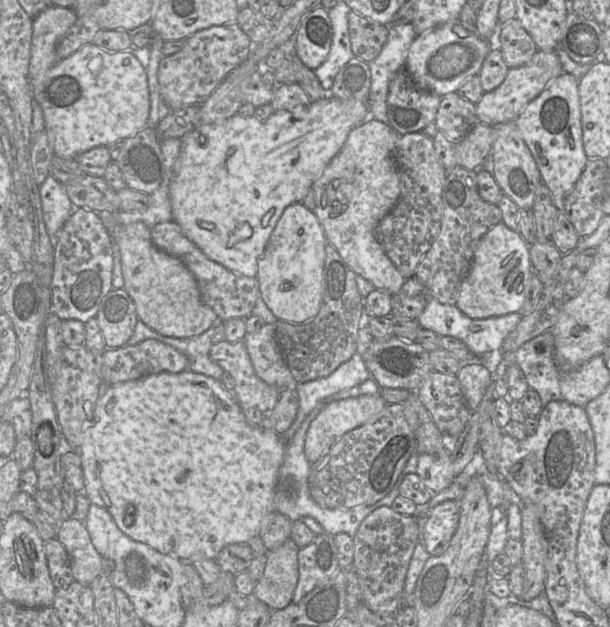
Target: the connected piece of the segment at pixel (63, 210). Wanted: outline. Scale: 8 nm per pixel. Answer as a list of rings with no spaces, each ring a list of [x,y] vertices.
[[[50,174],[39,185],[39,191],[46,229],[49,236],[55,239],[75,207],[64,185]]]

